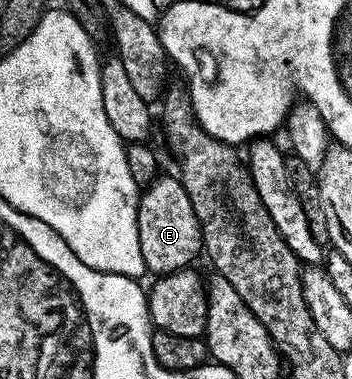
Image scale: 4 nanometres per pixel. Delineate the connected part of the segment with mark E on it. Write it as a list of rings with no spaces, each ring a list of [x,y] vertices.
[[[161,173],[152,183],[139,191],[136,199],[136,219],[138,220],[138,244],[142,244],[142,260],[149,275],[172,274],[193,265],[196,257],[201,257],[204,241],[194,216],[194,204],[180,183],[179,177]]]

